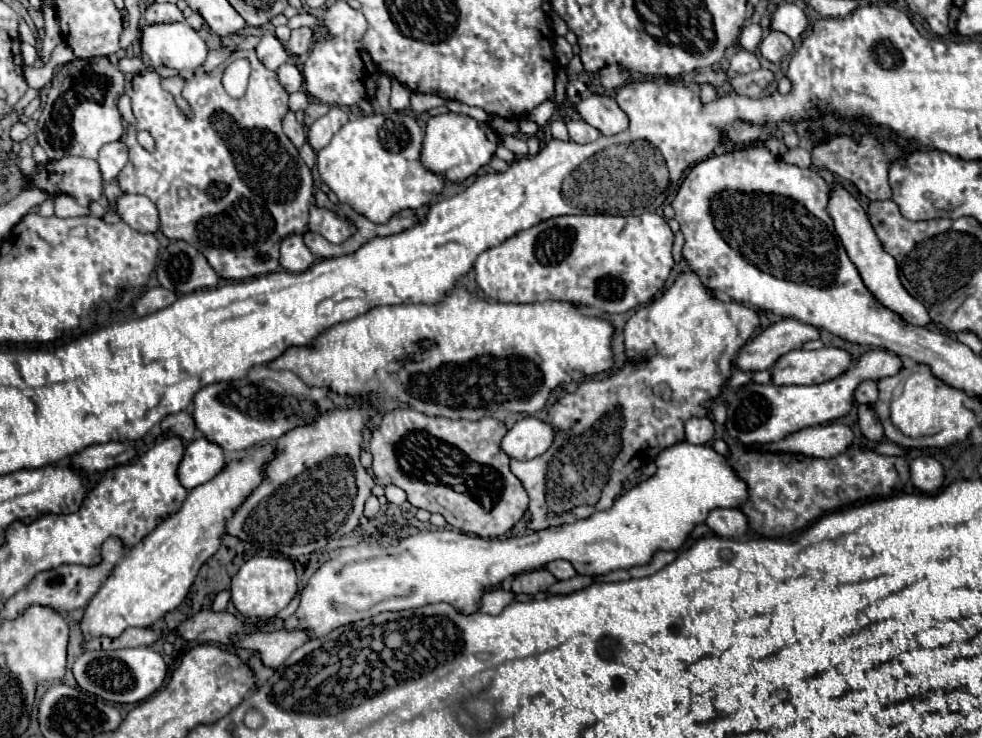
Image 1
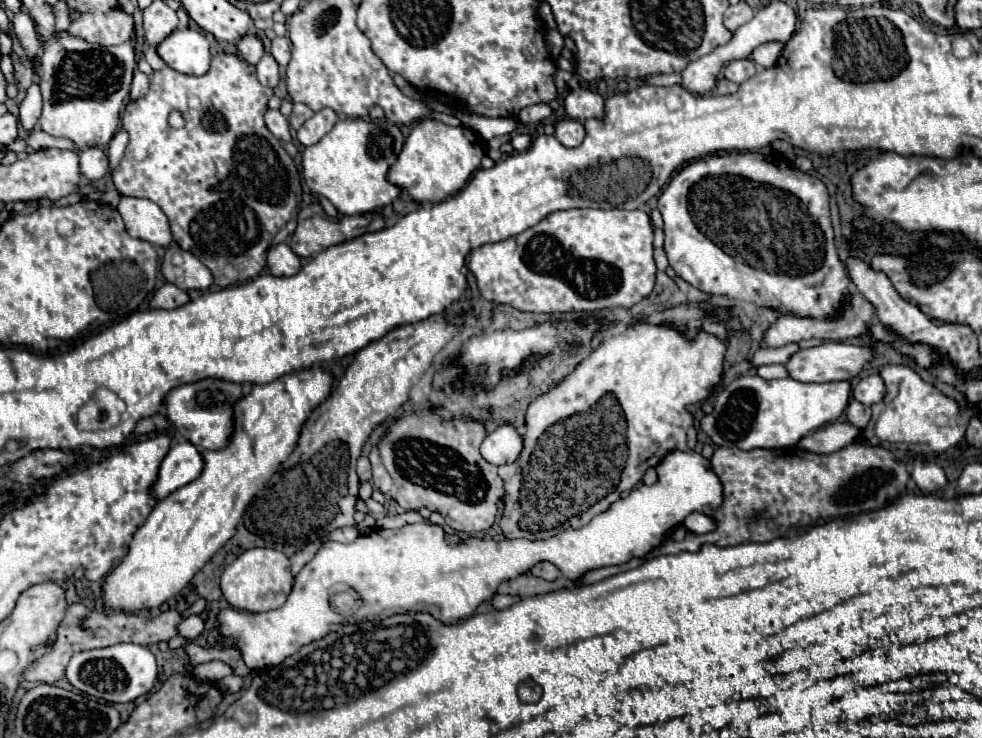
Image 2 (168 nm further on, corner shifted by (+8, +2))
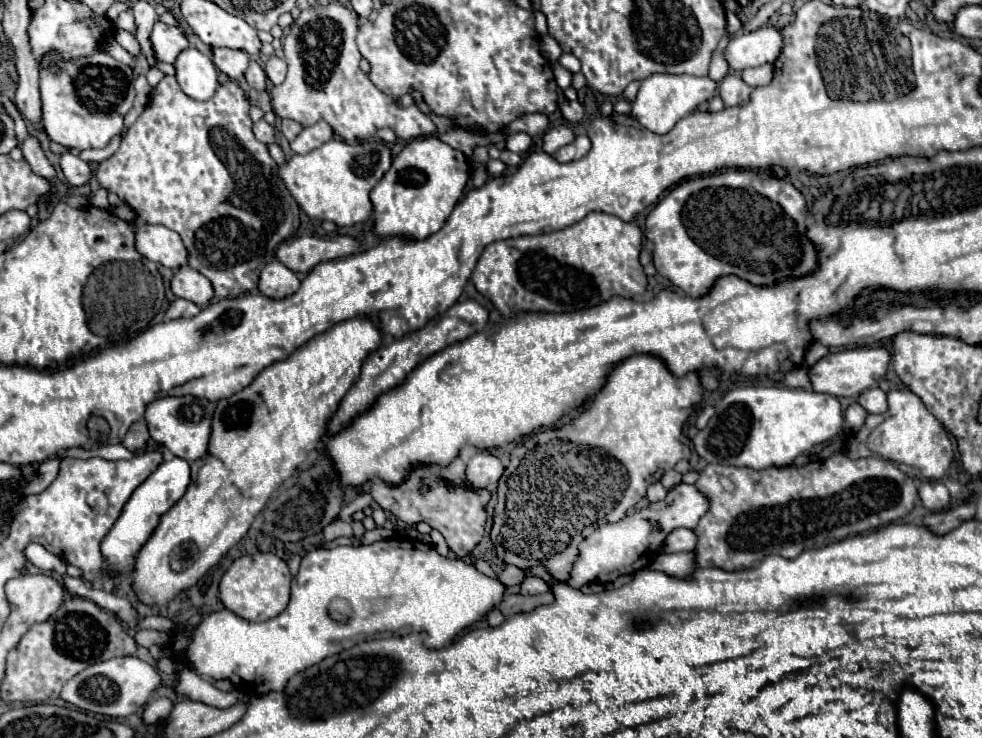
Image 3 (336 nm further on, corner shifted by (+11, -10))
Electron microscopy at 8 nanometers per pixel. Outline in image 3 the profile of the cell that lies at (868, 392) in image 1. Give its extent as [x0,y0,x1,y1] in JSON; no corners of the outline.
[858,387,888,413]

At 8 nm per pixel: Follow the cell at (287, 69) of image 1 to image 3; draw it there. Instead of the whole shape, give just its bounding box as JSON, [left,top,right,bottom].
[244,61,266,91]

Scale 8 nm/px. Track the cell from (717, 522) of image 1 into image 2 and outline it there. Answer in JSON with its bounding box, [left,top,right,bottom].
[685,513,715,533]

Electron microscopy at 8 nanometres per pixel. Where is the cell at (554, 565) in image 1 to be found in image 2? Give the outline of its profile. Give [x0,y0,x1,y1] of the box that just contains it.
[531,563,561,581]

